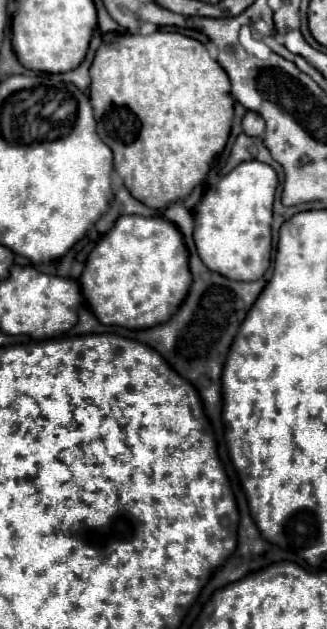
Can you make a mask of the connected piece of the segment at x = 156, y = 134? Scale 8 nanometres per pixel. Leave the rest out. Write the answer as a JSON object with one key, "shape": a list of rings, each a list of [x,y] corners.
{"shape":[[[157,30],[147,36],[119,34],[111,42],[103,42],[95,52],[89,74],[89,98],[97,132],[113,150],[115,172],[121,176],[131,196],[149,208],[167,208],[187,198],[207,176],[213,158],[225,148],[231,132],[233,98],[225,70],[209,56],[201,42],[179,32]]]}

